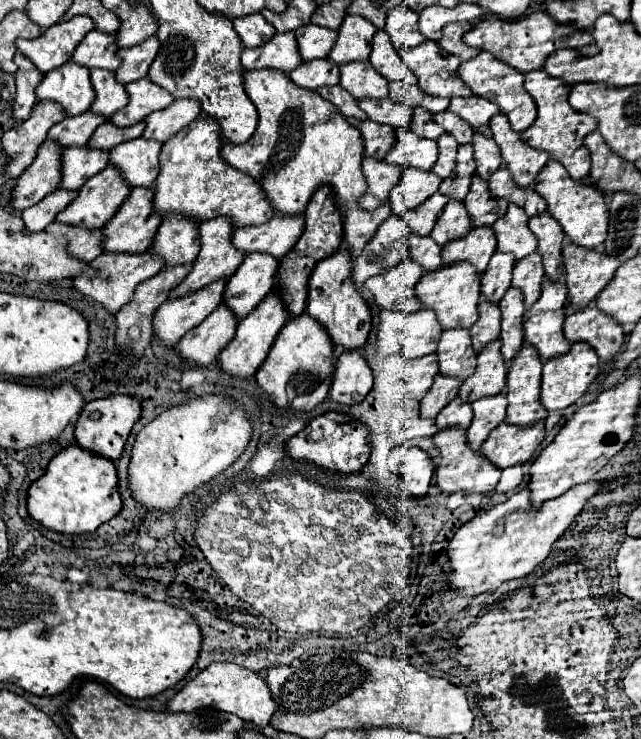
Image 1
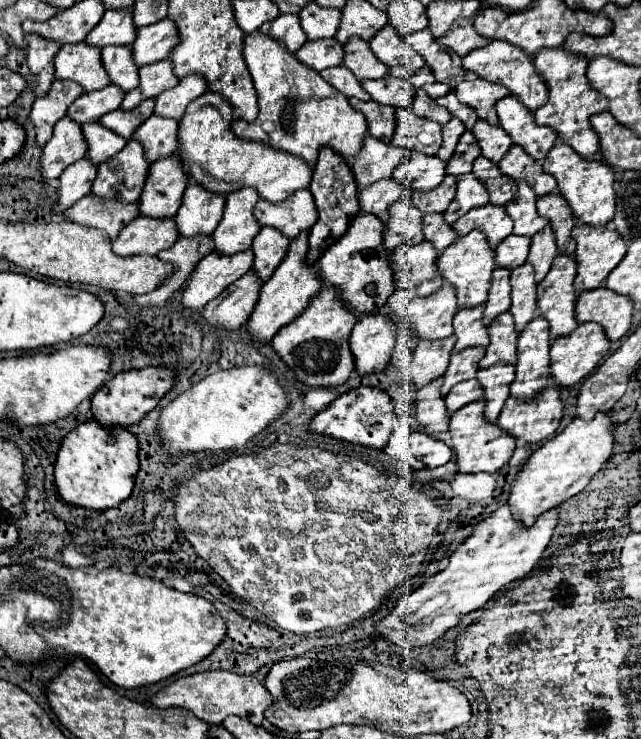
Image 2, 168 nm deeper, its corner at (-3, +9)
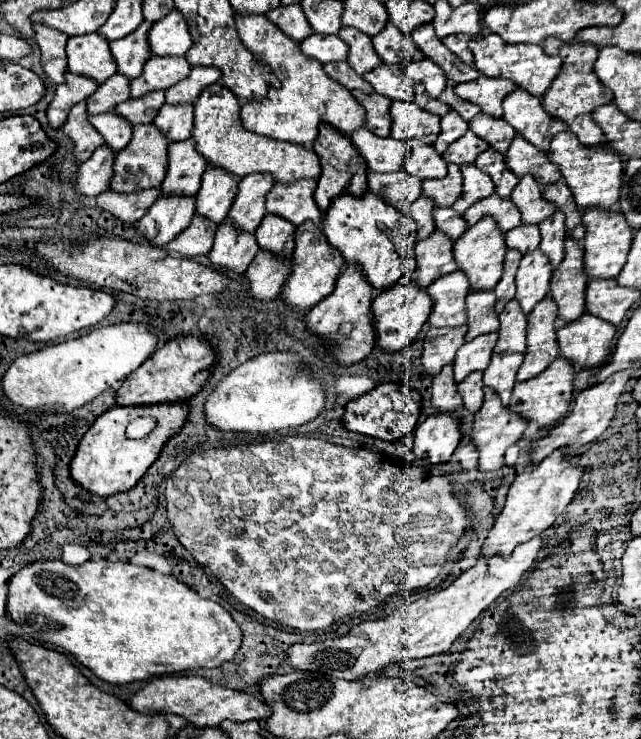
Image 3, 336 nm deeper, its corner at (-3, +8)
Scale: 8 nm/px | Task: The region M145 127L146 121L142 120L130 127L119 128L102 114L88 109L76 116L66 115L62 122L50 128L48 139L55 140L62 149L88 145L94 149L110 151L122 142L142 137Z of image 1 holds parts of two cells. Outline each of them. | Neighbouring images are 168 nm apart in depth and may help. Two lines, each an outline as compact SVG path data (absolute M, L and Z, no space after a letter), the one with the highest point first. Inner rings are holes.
M90 109L76 116L66 115L62 122L50 128L48 139L55 140L62 149L68 146L84 146L90 141L96 128L104 122L107 122L107 119L102 114L92 112Z
M110 119L107 122L100 124L90 141L88 141L88 147L94 149L113 150L115 146L119 146L122 142L128 142L142 137L144 129L146 127L146 121L142 120L130 127L119 128L112 124Z

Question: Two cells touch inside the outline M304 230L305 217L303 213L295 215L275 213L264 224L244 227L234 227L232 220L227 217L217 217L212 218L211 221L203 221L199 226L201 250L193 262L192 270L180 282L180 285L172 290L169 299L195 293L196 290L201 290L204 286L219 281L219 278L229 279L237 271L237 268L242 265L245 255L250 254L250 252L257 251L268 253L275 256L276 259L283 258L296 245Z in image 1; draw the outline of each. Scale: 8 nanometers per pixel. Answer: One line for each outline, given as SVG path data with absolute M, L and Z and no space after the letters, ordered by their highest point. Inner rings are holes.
M277 214L264 224L235 227L232 242L245 255L257 251L276 259L292 250L305 230L304 214Z
M217 217L212 218L211 221L203 221L199 226L201 250L193 262L192 270L180 282L180 285L172 290L169 299L195 293L196 290L201 290L204 286L211 285L214 281L219 281L219 278L229 279L237 271L237 268L242 265L245 253L242 250L238 250L232 242L234 229L232 220L227 217Z

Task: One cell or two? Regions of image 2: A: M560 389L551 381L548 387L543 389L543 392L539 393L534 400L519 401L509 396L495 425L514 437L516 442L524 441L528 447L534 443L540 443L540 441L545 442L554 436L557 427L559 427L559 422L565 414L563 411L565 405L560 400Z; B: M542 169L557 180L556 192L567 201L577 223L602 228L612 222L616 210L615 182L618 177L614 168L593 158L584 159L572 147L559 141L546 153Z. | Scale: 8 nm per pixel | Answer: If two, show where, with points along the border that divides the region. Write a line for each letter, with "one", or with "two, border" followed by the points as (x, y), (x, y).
A: one
B: one

